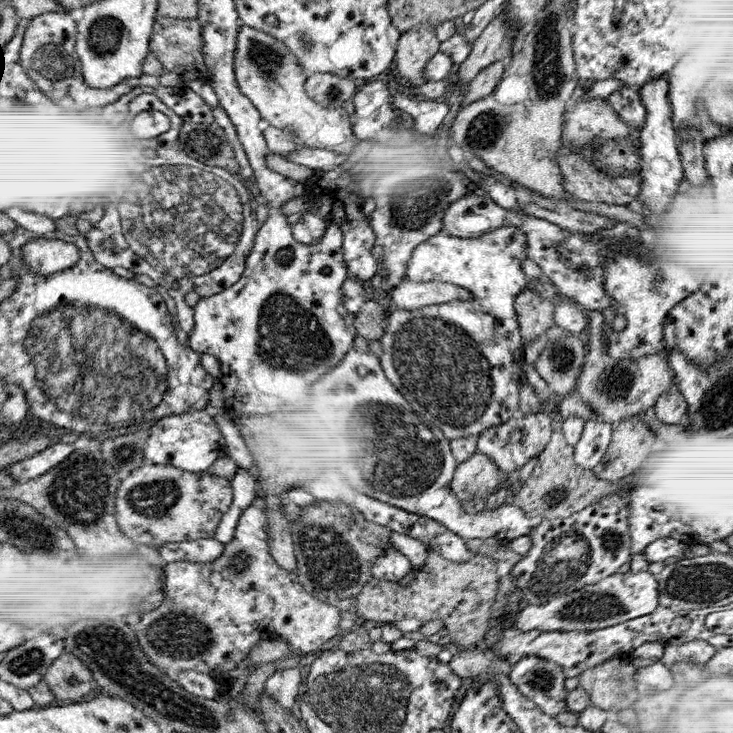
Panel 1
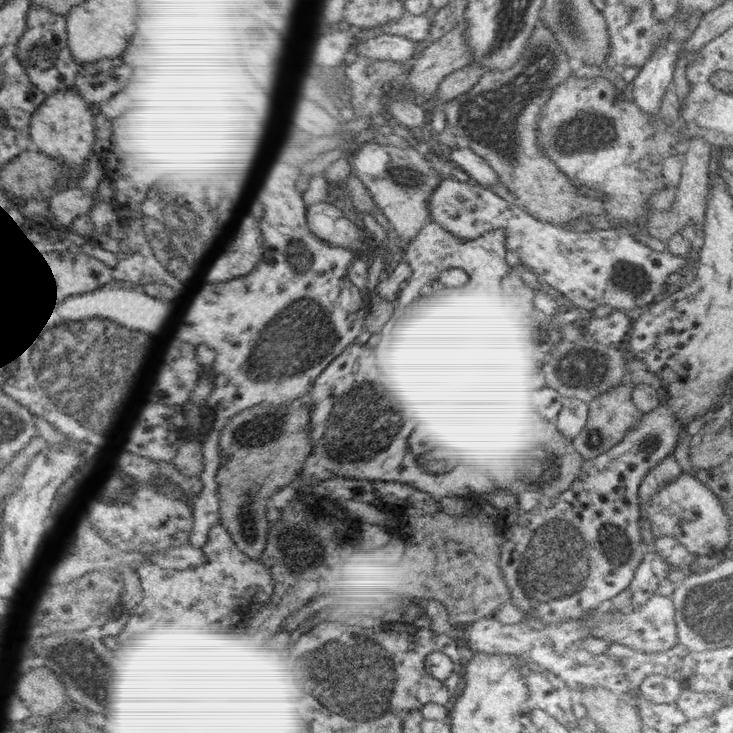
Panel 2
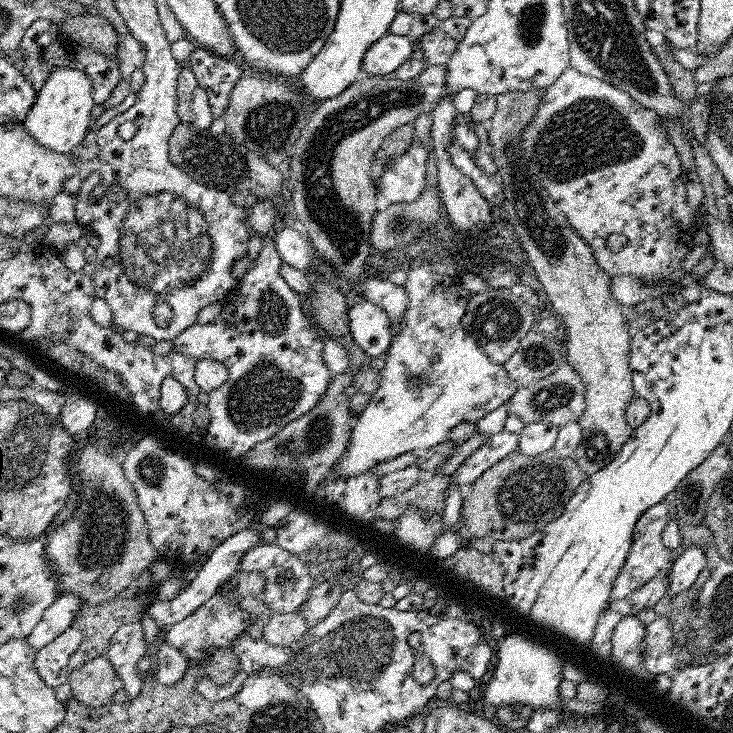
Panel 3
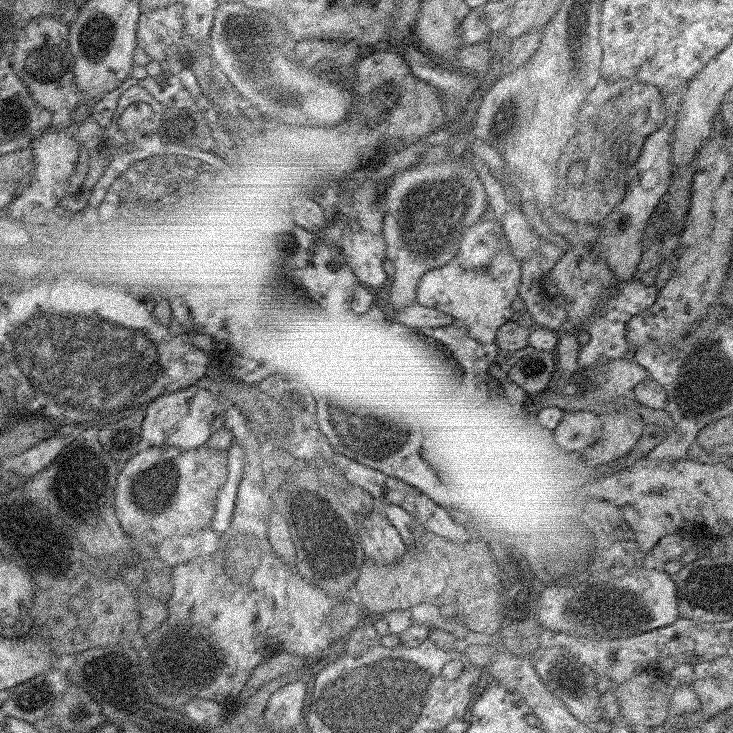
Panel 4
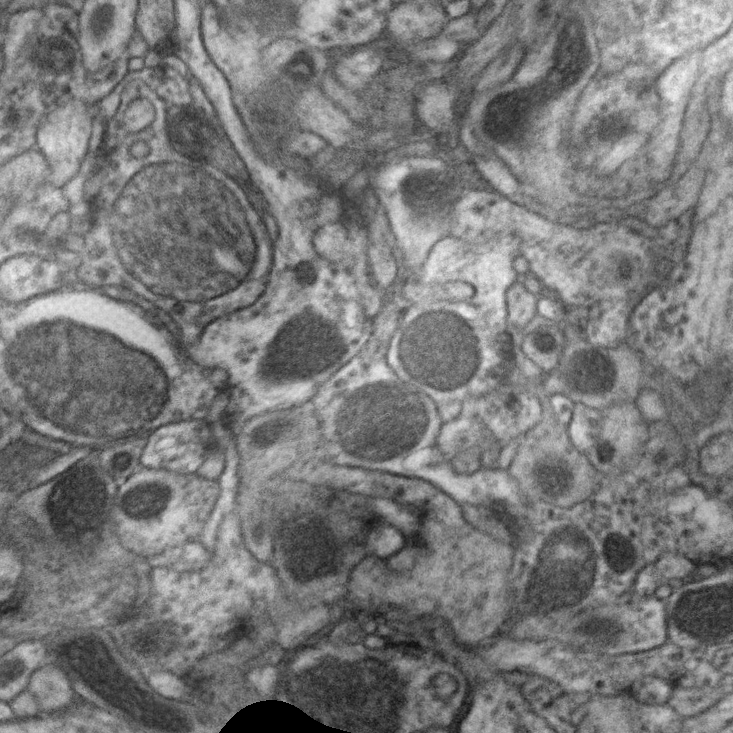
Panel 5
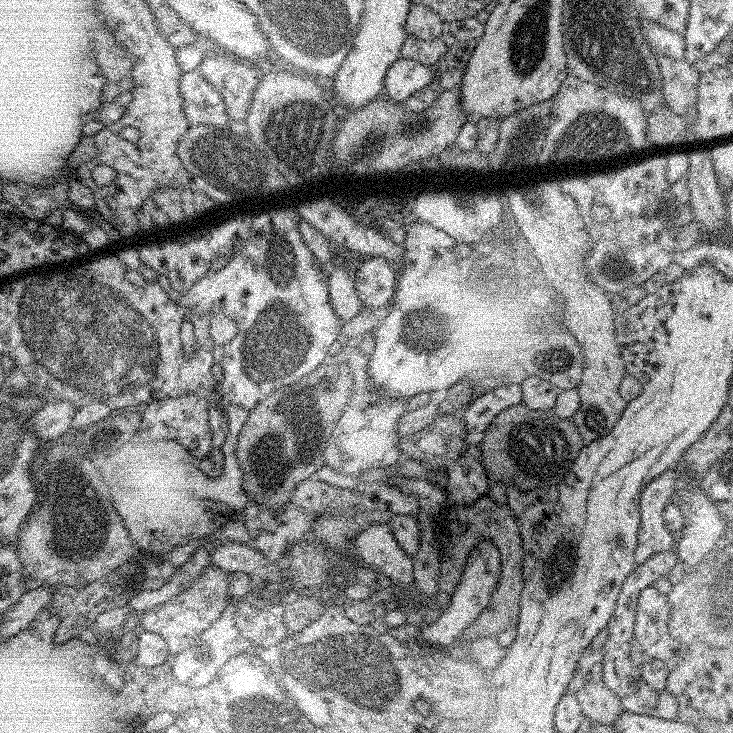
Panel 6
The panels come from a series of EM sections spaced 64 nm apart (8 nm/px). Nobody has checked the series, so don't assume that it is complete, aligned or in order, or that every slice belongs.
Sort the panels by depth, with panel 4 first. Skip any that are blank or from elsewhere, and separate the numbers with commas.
4, 1, 5, 2, 6, 3

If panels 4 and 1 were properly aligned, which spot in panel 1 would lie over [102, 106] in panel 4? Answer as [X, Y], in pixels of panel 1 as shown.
[112, 108]

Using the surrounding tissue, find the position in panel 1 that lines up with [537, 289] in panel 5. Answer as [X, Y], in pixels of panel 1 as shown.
[552, 295]

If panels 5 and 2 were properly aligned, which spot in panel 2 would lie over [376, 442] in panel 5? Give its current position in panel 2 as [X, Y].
[354, 447]

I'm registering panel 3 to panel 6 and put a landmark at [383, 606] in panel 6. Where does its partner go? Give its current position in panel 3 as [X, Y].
[392, 582]

